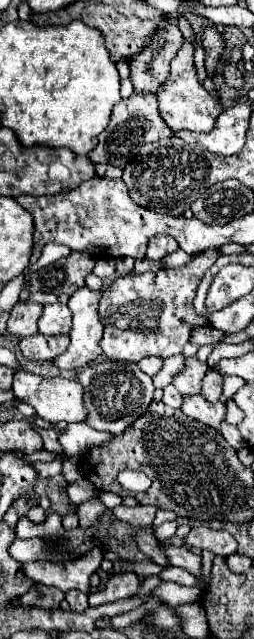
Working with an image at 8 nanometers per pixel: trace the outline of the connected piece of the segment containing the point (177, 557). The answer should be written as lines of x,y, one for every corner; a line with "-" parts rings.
163,545
162,550
168,555
170,565
182,567
182,569
190,571
196,579
200,579
200,573
202,573
202,555
196,555
196,553
192,553
186,547
175,547
172,545

